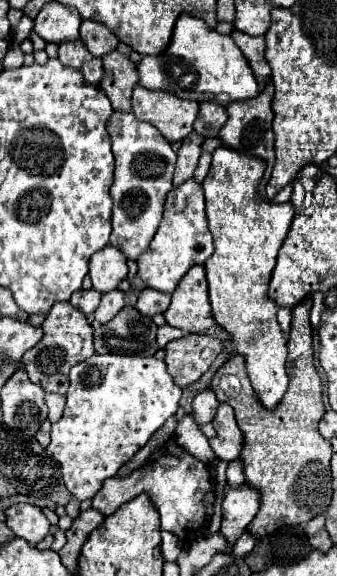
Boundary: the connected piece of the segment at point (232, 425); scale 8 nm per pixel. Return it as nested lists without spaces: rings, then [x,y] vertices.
[[[219,405],[217,415],[213,419],[215,437],[209,439],[211,449],[215,451],[217,459],[221,461],[235,461],[241,457],[243,451],[243,433],[235,421],[233,409],[229,405]]]

